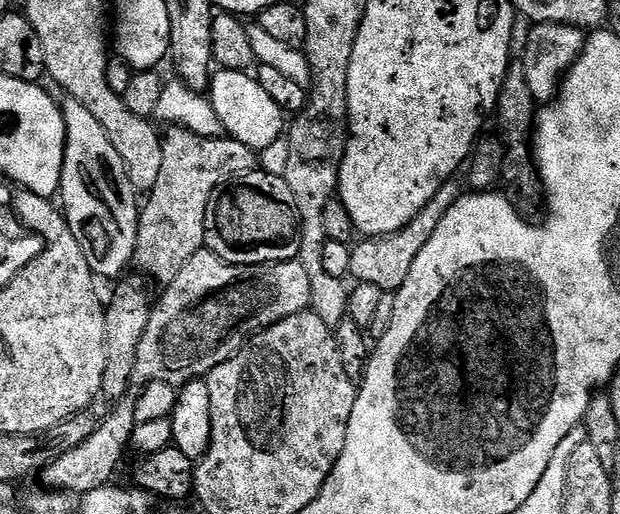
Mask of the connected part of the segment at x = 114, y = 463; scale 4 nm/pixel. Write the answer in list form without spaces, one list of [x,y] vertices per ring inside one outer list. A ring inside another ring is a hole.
[[[125,397],[113,407],[106,421],[102,421],[98,433],[93,433],[89,439],[82,441],[78,449],[70,449],[70,453],[62,453],[62,457],[46,465],[39,472],[38,479],[45,483],[43,486],[49,491],[71,493],[76,497],[83,497],[94,489],[109,486],[113,482],[112,474],[119,469],[124,454],[129,454],[136,425],[136,400]]]

